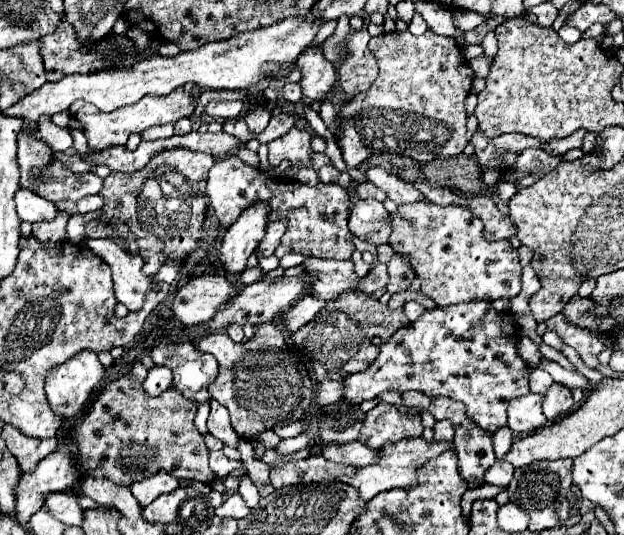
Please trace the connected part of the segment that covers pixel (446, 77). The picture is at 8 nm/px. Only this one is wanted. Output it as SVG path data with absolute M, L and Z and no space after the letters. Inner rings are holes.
M393 30L381 36L373 36L369 40L369 50L375 54L379 64L379 78L371 84L371 88L345 102L337 116L333 116L329 102L325 102L319 112L329 132L333 132L347 167L357 168L371 154L383 152L409 156L417 162L429 162L435 158L449 158L461 154L463 148L469 144L465 126L465 98L471 92L473 70L461 48L457 46L455 38L437 36L433 32L413 36L409 30Z

